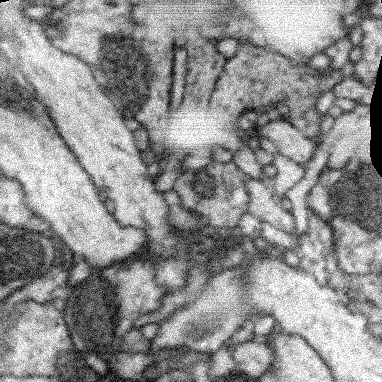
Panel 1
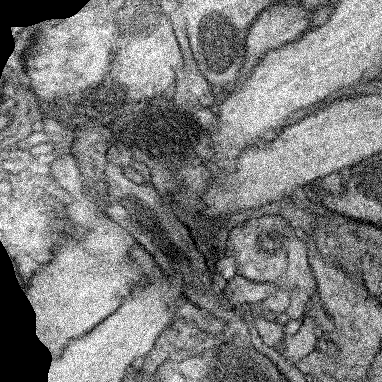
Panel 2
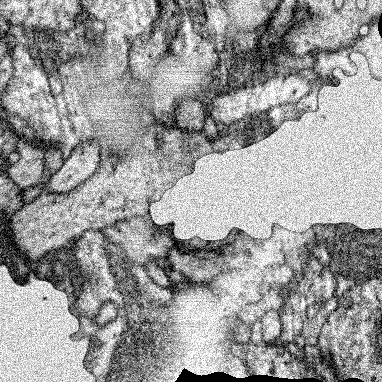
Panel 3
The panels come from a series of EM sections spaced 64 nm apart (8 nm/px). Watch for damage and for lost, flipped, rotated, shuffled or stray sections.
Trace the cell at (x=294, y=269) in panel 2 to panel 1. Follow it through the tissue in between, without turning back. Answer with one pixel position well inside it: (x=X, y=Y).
(x=202, y=155)

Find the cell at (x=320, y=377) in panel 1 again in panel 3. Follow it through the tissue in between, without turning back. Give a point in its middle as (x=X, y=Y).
(x=140, y=165)

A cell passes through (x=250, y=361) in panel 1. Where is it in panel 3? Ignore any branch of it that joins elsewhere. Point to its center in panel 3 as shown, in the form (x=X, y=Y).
(x=83, y=163)

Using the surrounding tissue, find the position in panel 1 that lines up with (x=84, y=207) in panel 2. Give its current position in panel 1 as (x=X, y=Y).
(x=209, y=370)

